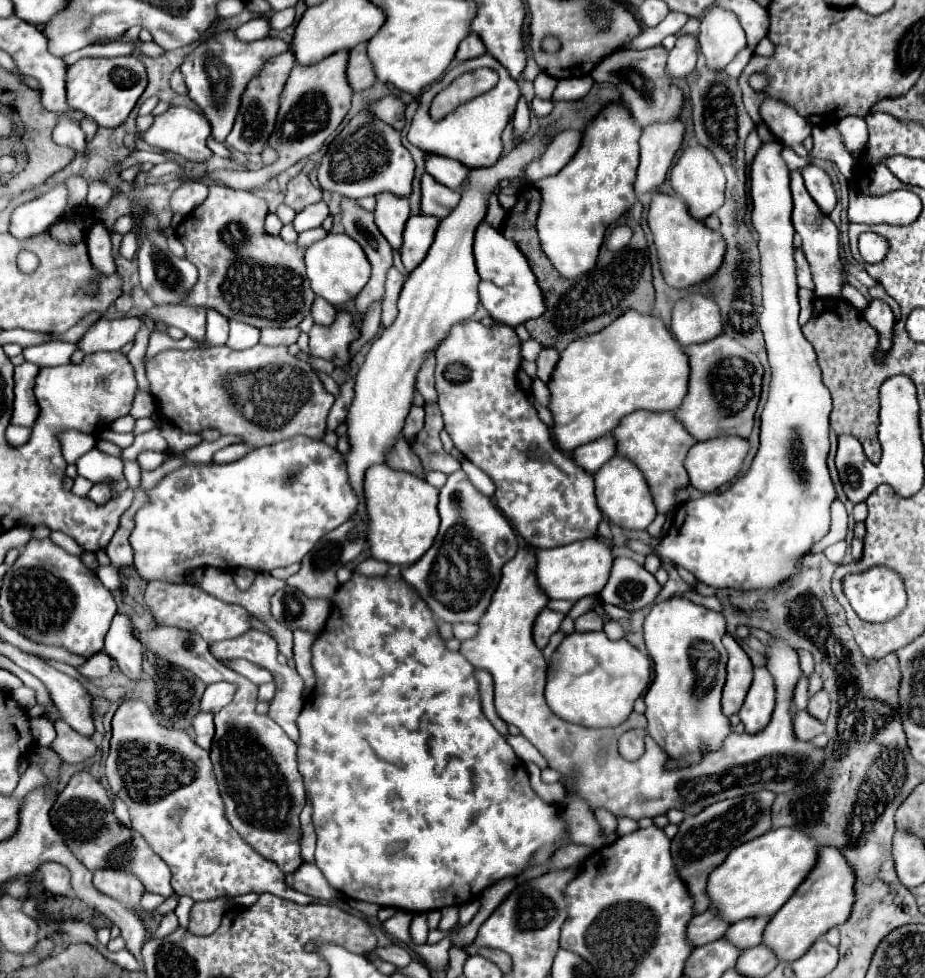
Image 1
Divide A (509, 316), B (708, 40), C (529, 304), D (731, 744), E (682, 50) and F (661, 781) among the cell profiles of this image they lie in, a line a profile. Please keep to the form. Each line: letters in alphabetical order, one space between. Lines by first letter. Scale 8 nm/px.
A C
B
D F
E

